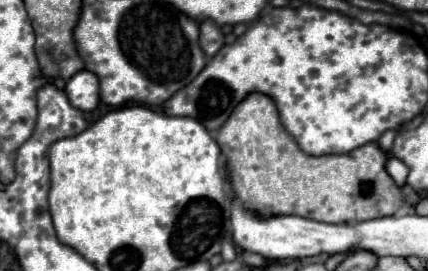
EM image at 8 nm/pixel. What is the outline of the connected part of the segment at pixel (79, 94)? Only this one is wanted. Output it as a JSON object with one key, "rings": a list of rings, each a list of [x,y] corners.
{"rings":[[[81,70],[69,78],[65,86],[69,102],[83,112],[91,112],[99,106],[99,78],[89,70]]]}

